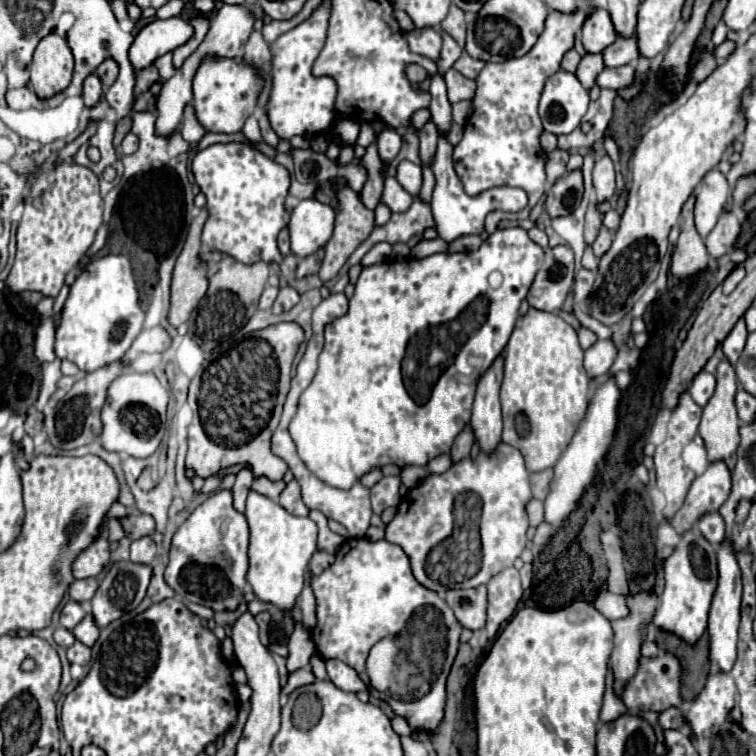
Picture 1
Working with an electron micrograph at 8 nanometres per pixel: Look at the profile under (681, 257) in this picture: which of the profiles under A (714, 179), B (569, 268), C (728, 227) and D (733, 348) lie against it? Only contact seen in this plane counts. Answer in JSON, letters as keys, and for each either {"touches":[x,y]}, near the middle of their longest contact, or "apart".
{"A":{"touches":[694,218]},"B":"apart","C":{"touches":[707,249]},"D":"apart"}

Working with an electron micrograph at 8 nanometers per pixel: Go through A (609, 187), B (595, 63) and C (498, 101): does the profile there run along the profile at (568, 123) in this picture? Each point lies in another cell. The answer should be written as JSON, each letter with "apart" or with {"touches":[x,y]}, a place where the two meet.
{"A":"apart","B":{"touches":[581,83]},"C":{"touches":[540,98]}}

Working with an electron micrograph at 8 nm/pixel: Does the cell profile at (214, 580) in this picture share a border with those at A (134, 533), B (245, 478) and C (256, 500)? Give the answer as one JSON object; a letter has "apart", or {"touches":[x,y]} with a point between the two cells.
{"A":"apart","B":{"touches":[233,503]},"C":{"touches":[248,546]}}

